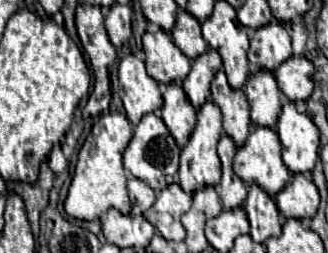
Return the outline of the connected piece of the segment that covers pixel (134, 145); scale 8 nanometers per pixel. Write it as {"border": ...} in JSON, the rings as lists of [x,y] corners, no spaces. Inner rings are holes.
{"border":[[[150,112],[134,128],[134,136],[124,152],[124,168],[130,170],[132,176],[144,180],[156,192],[160,192],[174,182],[174,176],[178,172],[178,158],[180,158],[180,146],[176,144],[168,126],[158,114]]]}

